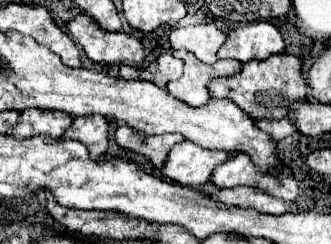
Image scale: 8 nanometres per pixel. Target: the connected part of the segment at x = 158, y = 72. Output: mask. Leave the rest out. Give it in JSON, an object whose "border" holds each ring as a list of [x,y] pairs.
{"border":[[[173,53],[161,55],[157,61],[153,61],[149,67],[139,69],[131,65],[121,65],[121,77],[123,79],[137,79],[137,81],[151,81],[159,87],[165,87],[167,81],[179,79],[183,73],[183,61],[173,57]]]}

